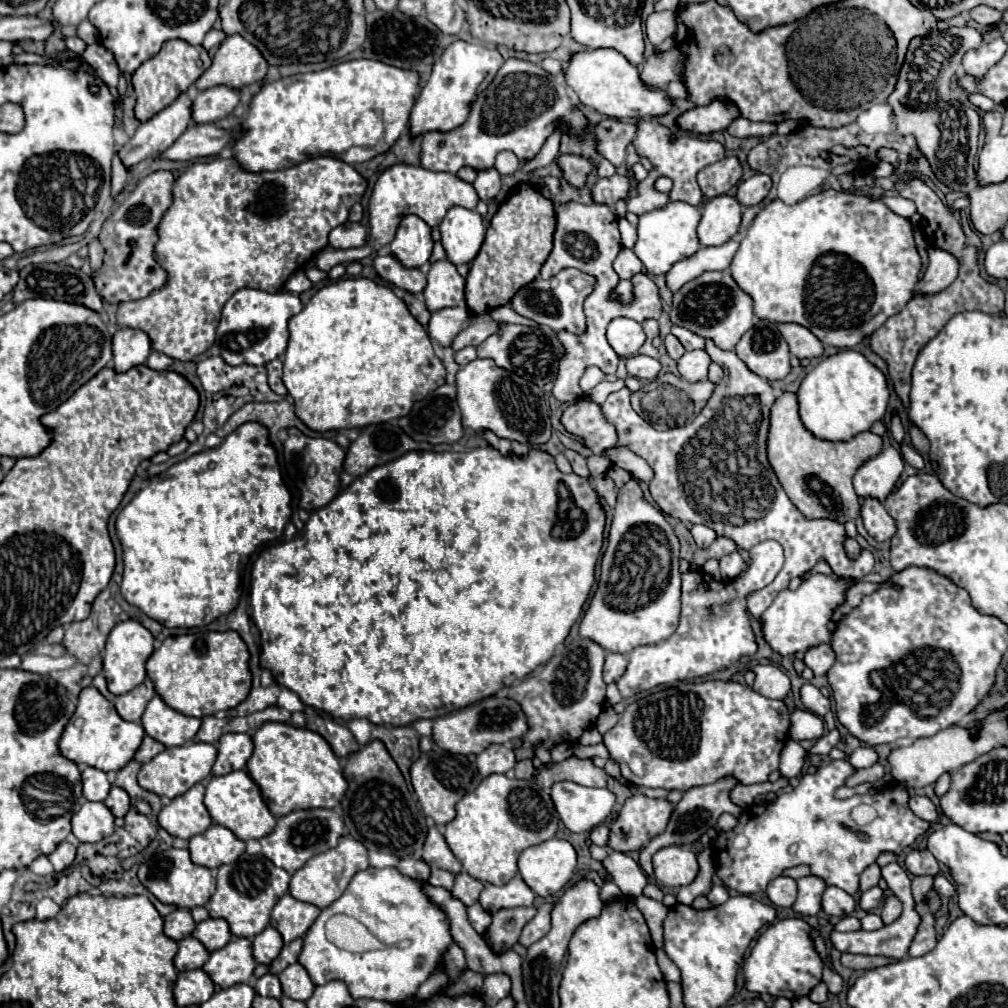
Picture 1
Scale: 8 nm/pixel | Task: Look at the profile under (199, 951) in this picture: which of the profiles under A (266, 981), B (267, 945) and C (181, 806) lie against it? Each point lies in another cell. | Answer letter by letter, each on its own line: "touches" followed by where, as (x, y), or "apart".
A: apart
B: apart
C: apart

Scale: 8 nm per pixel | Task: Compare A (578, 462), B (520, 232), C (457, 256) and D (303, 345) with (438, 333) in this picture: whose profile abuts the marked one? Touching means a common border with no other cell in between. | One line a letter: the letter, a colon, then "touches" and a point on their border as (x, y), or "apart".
A: apart
B: touches (469, 309)
C: apart
D: touches (429, 335)

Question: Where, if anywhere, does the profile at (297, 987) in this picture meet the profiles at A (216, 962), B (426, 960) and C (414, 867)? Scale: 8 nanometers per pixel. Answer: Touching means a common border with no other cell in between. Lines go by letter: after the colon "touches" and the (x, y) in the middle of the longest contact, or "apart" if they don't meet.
A: apart
B: touches (307, 973)
C: apart

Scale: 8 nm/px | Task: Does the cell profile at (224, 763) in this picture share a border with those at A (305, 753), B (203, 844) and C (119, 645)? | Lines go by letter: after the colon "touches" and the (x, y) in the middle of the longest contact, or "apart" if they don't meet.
A: touches (253, 750)
B: apart
C: apart

